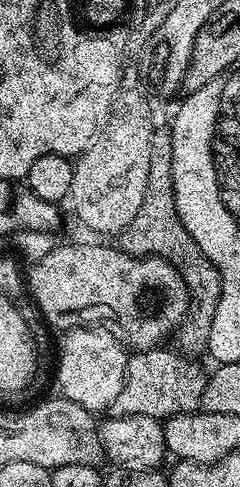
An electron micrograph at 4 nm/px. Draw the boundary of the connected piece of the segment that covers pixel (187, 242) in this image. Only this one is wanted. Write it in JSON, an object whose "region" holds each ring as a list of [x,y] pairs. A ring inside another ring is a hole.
{"region":[[[153,127],[150,134],[150,175],[146,177],[146,194],[134,222],[119,233],[118,247],[127,256],[161,256],[180,271],[190,289],[188,314],[174,334],[175,347],[189,358],[200,358],[207,353],[210,326],[214,322],[214,310],[218,306],[222,278],[215,271],[214,262],[202,254],[198,242],[190,238],[190,230],[182,226],[182,218],[176,209],[174,198],[174,142],[171,127]],[[209,272],[209,276],[206,273]]]}

